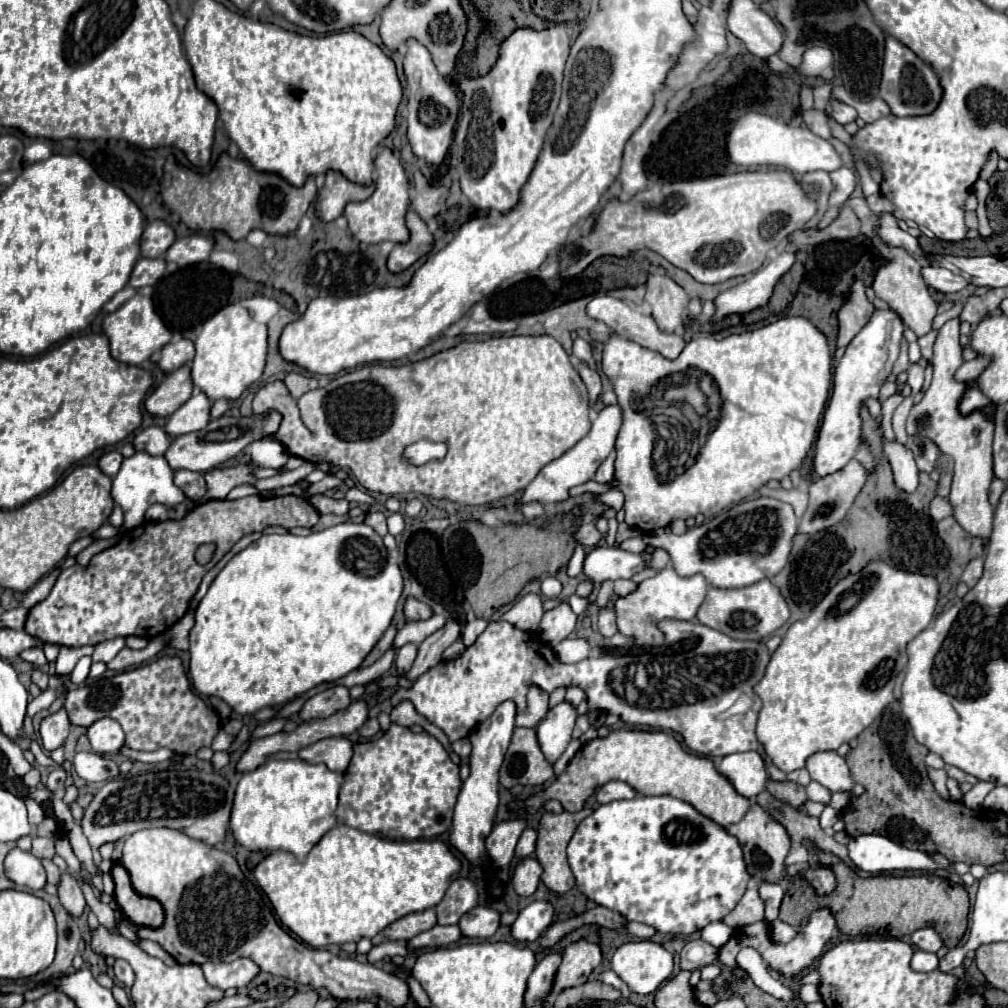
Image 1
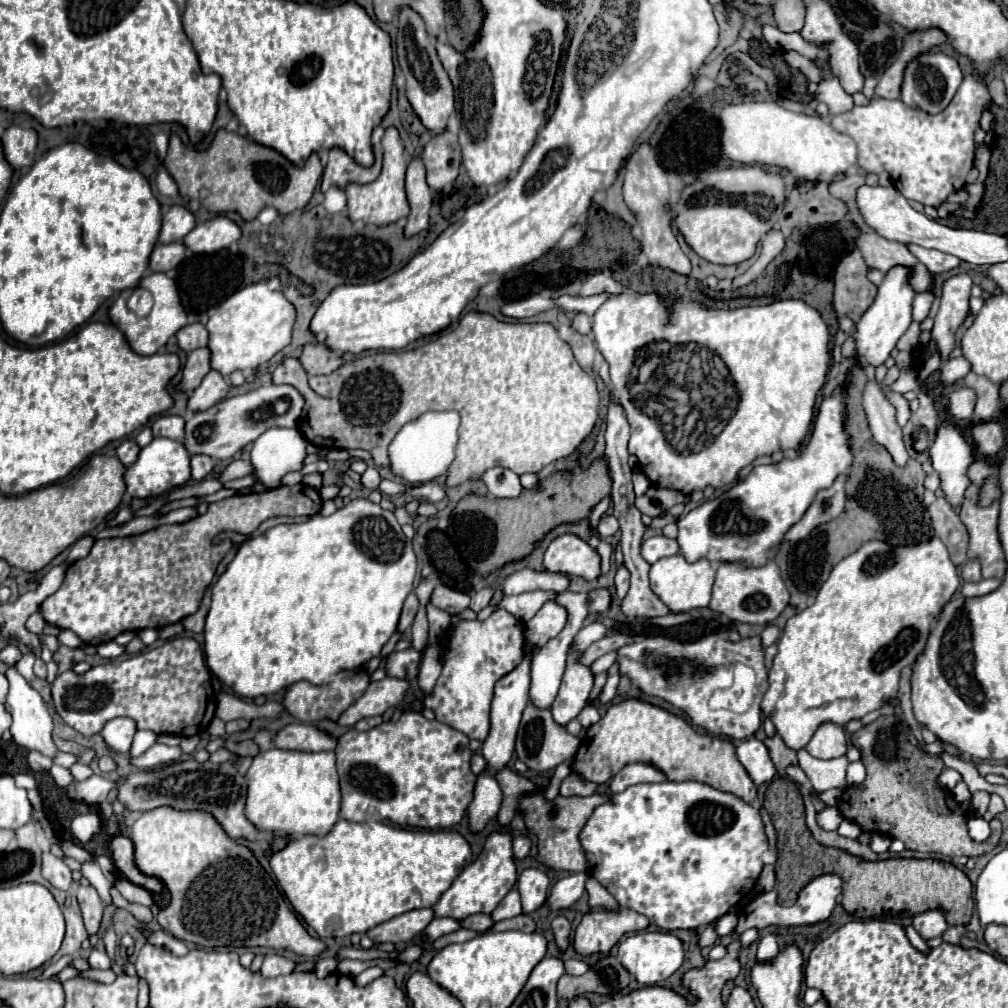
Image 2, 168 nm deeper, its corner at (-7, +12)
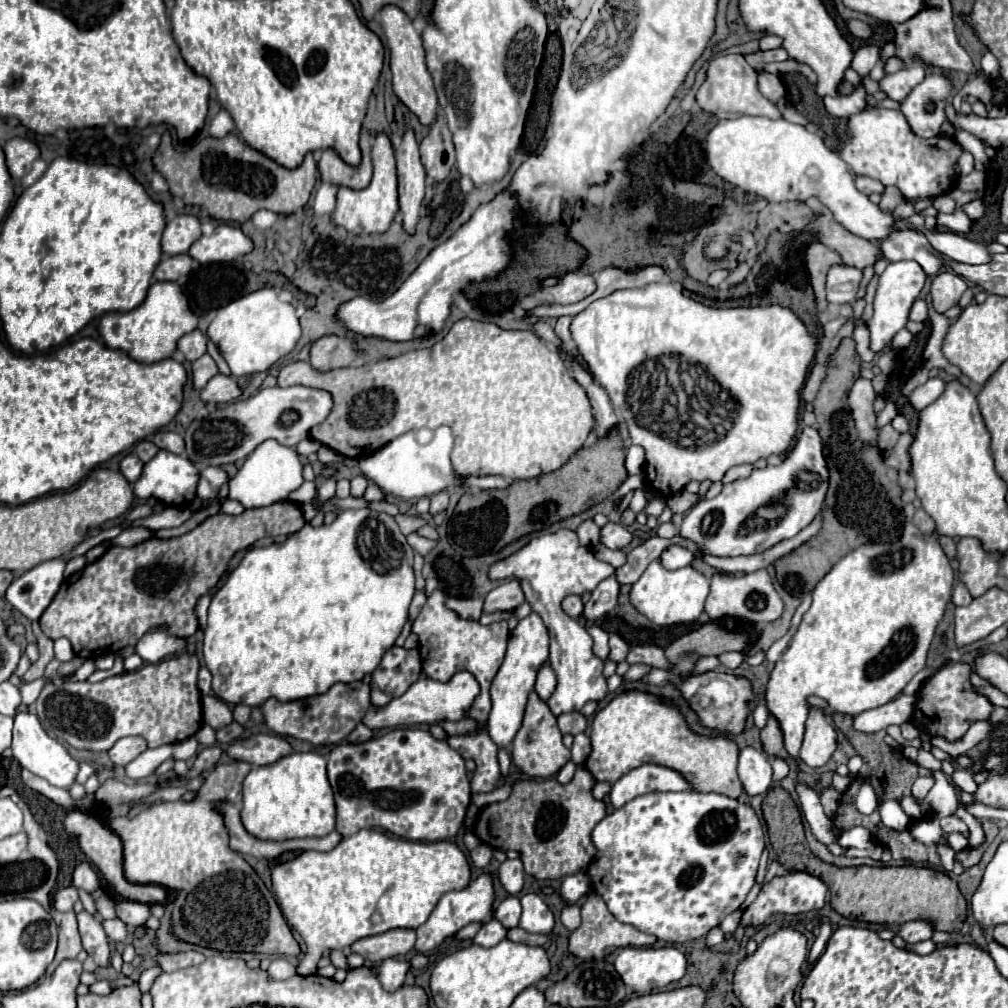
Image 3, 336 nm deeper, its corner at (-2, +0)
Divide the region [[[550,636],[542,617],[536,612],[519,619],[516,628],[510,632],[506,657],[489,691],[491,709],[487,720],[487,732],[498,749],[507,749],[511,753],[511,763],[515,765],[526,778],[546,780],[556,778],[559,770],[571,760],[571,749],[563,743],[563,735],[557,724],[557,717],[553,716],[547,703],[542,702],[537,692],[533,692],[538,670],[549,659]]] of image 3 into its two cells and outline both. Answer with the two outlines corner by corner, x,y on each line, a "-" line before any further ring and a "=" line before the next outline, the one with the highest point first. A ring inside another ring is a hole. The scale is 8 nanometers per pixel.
536,612
519,619
516,628
510,632
506,657
492,680
489,691
491,709
487,720
487,732
498,749
511,749
512,742
523,722
528,695
534,690
538,670
549,659
549,649
548,628
=
537,692
528,695
523,722
514,738
511,749
511,763
526,778
546,780
556,778
559,770
571,760
571,749
563,743
563,735
547,703
542,702

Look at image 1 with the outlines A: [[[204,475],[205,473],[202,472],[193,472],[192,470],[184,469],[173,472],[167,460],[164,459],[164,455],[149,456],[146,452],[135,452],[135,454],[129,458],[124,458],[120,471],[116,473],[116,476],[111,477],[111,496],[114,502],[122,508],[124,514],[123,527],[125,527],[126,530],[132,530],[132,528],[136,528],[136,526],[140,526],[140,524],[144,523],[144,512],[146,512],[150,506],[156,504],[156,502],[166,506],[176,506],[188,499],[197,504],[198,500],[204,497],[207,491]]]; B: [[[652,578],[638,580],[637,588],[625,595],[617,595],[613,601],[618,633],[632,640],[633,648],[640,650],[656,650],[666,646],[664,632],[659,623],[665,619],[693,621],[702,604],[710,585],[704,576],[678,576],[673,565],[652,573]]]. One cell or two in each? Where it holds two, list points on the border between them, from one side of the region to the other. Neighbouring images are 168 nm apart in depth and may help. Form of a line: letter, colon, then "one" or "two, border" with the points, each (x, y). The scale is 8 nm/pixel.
A: two, border (173, 472), (173, 483), (187, 498)
B: one

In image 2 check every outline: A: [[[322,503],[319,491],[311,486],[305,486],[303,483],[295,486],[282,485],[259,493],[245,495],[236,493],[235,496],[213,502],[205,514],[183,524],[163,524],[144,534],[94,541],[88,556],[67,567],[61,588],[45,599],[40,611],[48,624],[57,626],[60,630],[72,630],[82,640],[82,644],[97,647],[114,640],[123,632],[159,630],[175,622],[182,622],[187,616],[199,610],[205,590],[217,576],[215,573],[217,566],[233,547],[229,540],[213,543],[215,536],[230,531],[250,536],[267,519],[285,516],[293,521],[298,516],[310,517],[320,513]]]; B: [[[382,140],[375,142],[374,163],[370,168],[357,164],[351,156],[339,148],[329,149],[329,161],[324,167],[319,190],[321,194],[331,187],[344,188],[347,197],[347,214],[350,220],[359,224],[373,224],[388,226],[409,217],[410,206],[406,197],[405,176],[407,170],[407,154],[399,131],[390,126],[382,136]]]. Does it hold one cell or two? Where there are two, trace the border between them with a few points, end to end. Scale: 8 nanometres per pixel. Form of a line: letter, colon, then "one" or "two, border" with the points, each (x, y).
A: one
B: two, border (381, 144), (381, 169), (378, 175), (367, 183), (351, 181), (343, 187)

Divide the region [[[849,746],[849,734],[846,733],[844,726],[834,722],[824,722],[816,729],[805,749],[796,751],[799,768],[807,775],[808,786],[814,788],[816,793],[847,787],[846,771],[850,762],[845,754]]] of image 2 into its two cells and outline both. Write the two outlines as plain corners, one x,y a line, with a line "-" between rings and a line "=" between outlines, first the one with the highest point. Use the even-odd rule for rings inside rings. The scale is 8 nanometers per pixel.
824,722
816,729
804,750
820,760
830,760
844,756
849,746
849,734
846,733
844,726
834,722
=
803,748
796,753
799,768
807,775
808,786
814,788
816,793
847,787
846,771
850,762
845,754
830,760
820,760

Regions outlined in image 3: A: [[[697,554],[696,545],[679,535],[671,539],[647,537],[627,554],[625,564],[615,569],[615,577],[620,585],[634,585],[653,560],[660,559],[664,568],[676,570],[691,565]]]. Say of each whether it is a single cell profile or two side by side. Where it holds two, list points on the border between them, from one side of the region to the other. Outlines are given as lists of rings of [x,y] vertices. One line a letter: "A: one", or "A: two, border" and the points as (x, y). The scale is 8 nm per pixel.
A: two, border (696, 554), (687, 547), (678, 543), (672, 543), (659, 555), (659, 558)

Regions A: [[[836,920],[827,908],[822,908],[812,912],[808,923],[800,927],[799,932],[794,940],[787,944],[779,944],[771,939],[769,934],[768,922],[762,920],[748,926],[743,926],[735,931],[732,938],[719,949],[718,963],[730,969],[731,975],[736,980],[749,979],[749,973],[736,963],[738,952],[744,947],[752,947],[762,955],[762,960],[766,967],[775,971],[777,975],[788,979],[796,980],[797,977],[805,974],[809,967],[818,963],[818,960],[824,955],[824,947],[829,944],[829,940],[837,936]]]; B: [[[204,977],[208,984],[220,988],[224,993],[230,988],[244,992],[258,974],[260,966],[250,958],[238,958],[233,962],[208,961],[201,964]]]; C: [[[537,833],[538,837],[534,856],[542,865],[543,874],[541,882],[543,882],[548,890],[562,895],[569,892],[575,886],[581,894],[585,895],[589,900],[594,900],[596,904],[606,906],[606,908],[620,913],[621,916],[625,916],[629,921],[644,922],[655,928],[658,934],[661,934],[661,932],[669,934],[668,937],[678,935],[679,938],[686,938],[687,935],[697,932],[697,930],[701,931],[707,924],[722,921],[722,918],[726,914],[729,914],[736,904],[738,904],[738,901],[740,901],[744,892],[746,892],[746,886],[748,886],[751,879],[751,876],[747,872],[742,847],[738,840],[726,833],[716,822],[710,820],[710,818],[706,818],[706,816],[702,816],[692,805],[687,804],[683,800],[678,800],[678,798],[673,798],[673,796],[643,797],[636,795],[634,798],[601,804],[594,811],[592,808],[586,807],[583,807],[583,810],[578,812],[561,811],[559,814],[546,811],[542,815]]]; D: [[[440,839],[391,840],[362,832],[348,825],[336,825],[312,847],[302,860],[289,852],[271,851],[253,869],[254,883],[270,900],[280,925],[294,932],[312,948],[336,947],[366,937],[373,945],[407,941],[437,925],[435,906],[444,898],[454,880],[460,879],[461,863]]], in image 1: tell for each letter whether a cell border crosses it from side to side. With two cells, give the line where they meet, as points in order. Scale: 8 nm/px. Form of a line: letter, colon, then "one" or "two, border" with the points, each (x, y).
A: one
B: one
C: two, border (592, 810), (575, 828), (566, 847), (567, 863), (573, 874), (575, 885)
D: two, border (434, 907), (411, 911), (399, 917), (386, 925), (371, 939)

